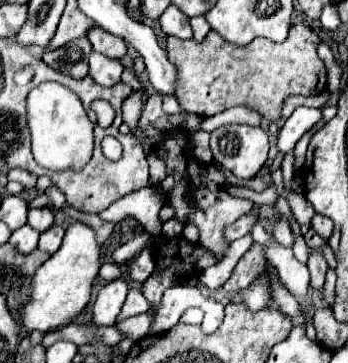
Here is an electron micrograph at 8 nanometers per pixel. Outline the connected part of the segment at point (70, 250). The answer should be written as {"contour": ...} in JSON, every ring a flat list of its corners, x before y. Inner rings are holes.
{"contour":[[74,221,64,235,64,243,60,247,60,251,56,251,44,265,38,267,34,279,32,279,32,293,30,293,30,301,22,307,20,311,20,319,24,329,30,333,34,329,38,331,54,331,60,329,64,325,68,325,88,303,90,299,90,291,92,291,92,283,98,275,100,269,100,255,102,255,102,247,96,243,96,233,92,227,84,225,82,221]]}

